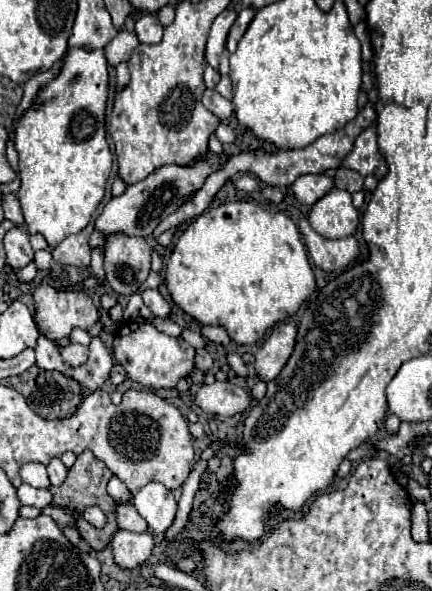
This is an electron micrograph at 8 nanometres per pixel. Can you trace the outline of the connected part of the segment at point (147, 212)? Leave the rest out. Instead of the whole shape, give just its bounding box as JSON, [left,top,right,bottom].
[88,151,228,249]

